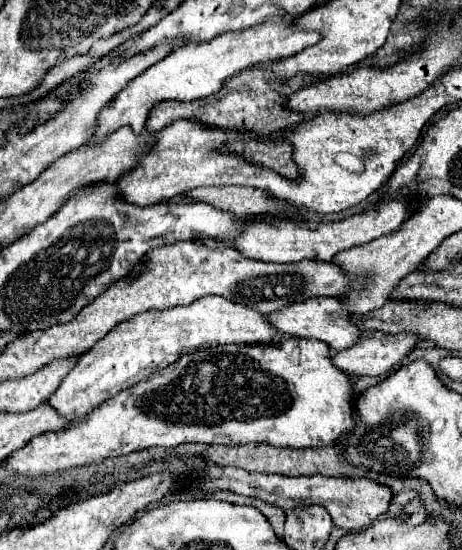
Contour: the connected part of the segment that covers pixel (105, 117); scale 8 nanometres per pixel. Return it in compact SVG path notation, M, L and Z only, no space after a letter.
M270 17L268 21L242 29L242 31L228 31L218 37L214 37L208 43L200 45L182 45L176 47L174 53L164 57L162 61L148 67L140 77L134 77L102 111L96 121L96 131L90 137L88 143L102 143L110 133L114 133L120 127L130 127L136 135L144 131L144 121L148 119L148 109L156 105L156 101L176 99L176 101L196 101L202 97L208 97L212 93L218 93L222 85L230 79L240 75L242 71L266 65L278 59L292 57L300 53L302 49L314 45L320 41L320 33L304 33L300 29L294 29L294 19L288 17Z

